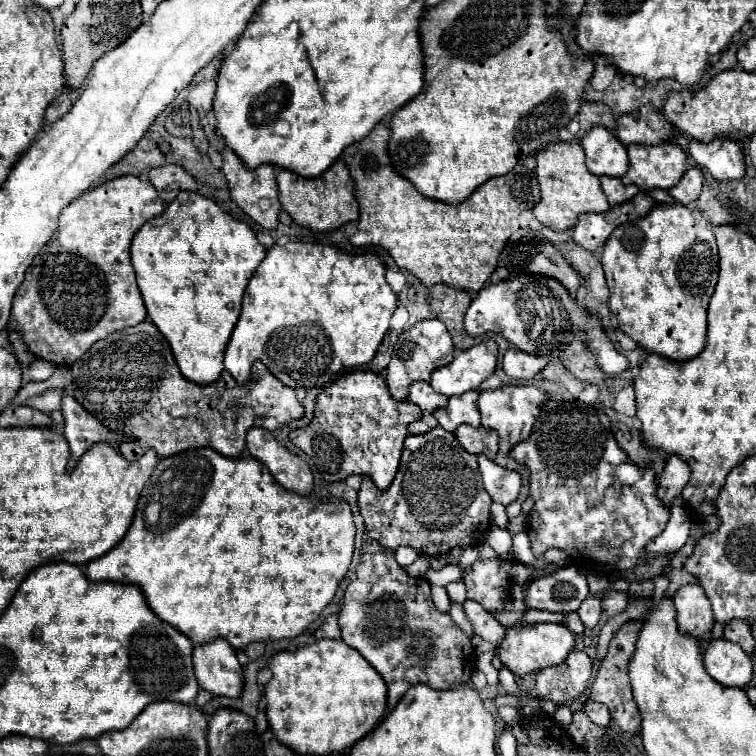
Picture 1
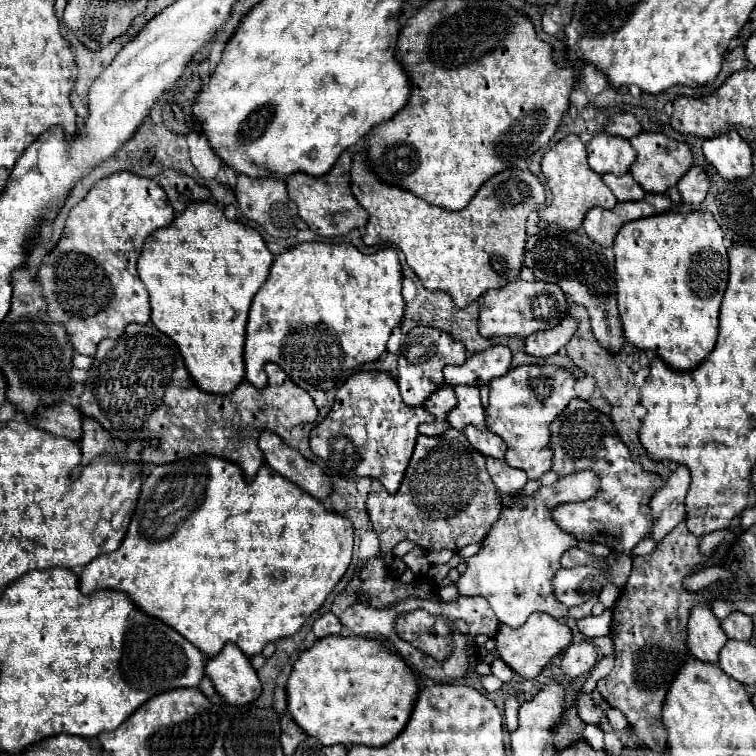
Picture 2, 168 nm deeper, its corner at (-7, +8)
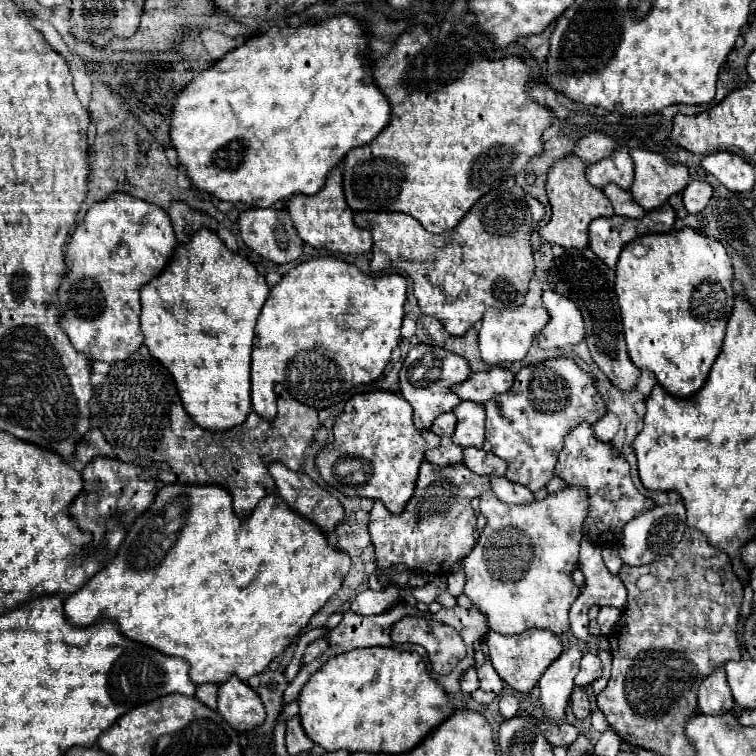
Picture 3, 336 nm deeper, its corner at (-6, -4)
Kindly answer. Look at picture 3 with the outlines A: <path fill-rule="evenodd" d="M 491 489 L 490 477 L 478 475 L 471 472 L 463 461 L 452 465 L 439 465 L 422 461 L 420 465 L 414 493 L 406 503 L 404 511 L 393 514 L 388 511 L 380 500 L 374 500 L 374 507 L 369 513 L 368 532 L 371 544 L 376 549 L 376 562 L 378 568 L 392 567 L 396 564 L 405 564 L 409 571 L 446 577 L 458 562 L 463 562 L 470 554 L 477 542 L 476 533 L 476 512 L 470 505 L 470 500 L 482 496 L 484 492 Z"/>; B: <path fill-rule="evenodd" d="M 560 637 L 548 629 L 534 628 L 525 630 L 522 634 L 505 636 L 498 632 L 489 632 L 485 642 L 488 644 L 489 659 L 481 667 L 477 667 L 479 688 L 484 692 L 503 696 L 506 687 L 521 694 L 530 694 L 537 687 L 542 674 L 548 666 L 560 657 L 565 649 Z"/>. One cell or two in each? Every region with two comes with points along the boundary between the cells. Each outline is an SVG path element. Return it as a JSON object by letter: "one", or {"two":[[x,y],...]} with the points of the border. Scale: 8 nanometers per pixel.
{"A":"one","B":{"two":[[488,661],[497,673],[506,686]]}}

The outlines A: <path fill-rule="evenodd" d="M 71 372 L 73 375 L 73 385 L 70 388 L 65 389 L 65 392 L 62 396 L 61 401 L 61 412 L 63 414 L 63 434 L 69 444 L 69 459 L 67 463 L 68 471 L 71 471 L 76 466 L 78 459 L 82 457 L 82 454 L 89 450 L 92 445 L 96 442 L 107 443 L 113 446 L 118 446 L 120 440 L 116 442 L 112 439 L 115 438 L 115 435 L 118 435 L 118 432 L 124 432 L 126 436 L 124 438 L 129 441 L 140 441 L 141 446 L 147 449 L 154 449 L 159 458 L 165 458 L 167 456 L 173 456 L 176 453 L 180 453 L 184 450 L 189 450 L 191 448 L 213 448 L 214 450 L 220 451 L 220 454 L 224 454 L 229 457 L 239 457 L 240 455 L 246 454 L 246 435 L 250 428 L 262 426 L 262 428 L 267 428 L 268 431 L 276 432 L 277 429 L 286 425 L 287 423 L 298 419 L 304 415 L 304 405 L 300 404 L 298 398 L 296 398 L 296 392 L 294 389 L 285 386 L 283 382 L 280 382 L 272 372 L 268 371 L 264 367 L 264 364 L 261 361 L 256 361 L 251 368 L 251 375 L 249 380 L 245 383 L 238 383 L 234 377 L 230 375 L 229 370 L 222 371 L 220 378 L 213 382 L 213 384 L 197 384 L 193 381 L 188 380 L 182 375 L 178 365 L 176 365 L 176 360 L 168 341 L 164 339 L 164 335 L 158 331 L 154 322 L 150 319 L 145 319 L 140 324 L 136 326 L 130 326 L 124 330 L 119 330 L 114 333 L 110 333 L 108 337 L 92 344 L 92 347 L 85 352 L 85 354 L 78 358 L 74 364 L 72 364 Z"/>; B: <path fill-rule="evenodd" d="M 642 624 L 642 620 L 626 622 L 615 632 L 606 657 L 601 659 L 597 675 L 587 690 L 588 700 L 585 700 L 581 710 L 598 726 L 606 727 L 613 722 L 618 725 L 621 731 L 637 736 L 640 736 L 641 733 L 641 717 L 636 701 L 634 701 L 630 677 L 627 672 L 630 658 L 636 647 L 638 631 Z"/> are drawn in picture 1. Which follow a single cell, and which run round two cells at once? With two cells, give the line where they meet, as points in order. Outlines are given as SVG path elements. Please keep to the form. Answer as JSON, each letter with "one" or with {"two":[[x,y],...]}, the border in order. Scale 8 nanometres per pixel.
{"A":{"two":[[71,389],[73,397],[114,435]]},"B":{"two":[[588,699],[599,702],[608,711],[612,721]]}}

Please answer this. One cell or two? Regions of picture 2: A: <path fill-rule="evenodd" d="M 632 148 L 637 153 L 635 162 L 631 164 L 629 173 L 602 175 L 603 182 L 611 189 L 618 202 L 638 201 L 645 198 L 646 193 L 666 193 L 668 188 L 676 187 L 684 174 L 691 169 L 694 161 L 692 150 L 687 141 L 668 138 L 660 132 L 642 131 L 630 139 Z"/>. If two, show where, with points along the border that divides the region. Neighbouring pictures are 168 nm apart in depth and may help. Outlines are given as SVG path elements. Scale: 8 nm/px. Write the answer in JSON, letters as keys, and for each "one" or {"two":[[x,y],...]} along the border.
{"A":{"two":[[629,172],[630,176],[646,192]]}}

